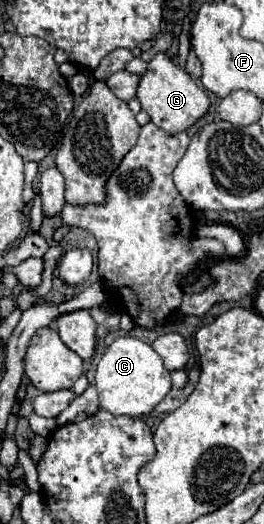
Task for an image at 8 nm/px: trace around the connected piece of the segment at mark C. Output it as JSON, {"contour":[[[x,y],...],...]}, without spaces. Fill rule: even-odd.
{"contour":[[[119,337],[107,347],[97,363],[95,387],[99,391],[101,409],[113,415],[139,417],[151,413],[165,399],[171,389],[171,373],[163,367],[161,357],[149,343],[137,337]]]}

